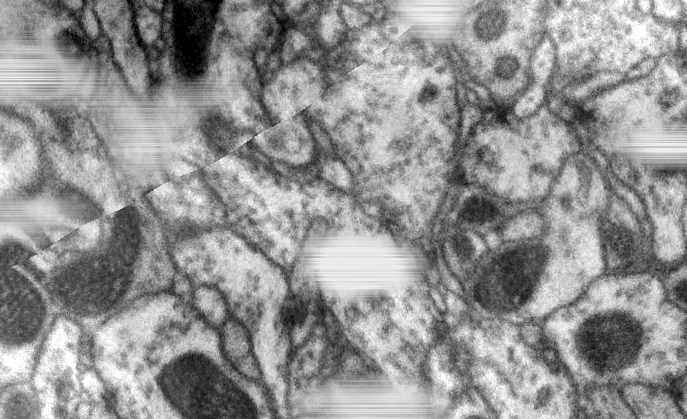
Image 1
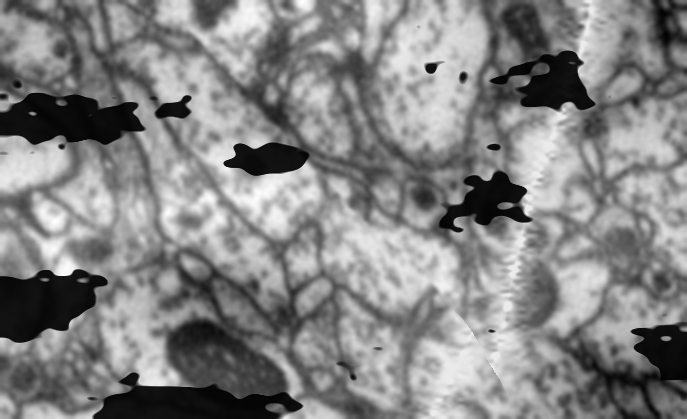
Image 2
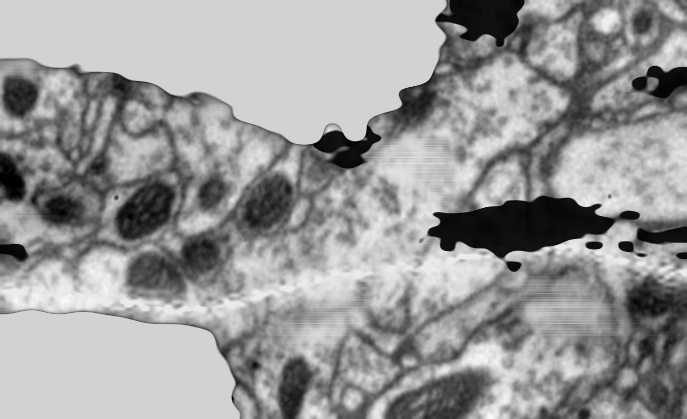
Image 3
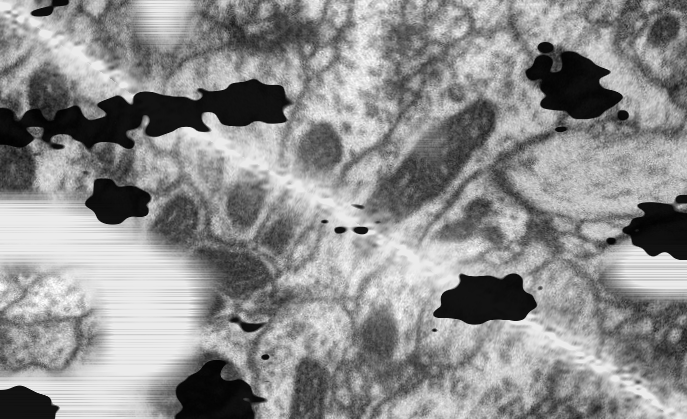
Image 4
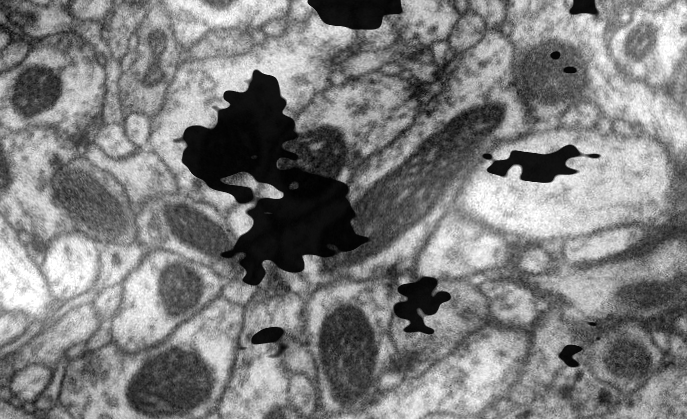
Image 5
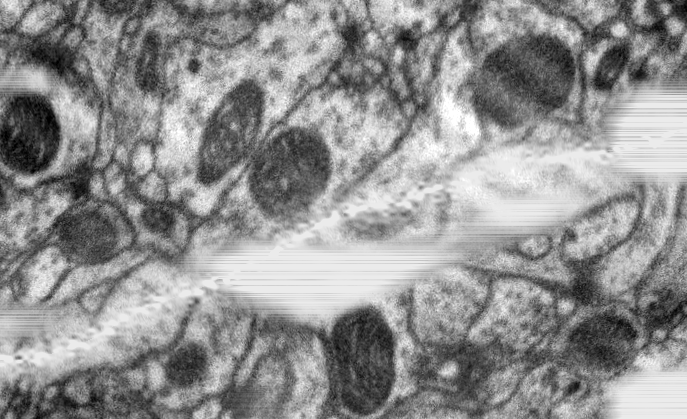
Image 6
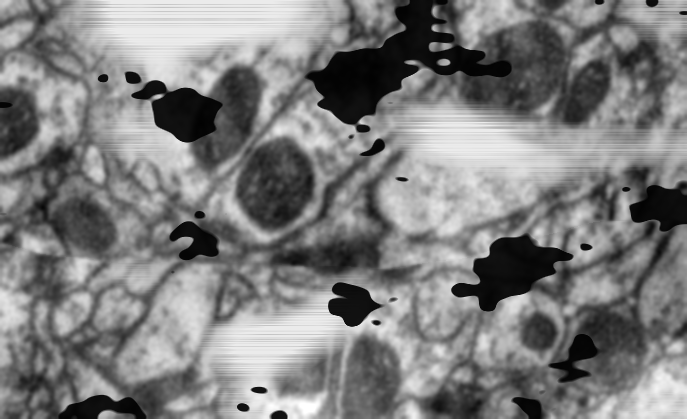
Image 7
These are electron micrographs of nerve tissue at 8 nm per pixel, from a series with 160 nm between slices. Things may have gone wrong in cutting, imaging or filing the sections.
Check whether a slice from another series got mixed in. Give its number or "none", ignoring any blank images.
none

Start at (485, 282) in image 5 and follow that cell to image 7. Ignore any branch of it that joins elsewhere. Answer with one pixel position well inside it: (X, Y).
(521, 332)

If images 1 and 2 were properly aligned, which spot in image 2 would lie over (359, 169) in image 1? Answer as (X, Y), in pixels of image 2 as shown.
(388, 168)

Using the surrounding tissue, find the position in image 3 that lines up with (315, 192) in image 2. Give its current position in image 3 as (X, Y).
(355, 221)

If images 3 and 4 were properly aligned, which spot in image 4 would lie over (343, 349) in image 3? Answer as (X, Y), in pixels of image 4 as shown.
(356, 349)

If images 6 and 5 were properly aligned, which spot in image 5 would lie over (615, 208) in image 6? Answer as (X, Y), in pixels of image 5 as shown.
(613, 221)

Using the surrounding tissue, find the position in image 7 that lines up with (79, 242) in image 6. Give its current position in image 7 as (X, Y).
(72, 230)

